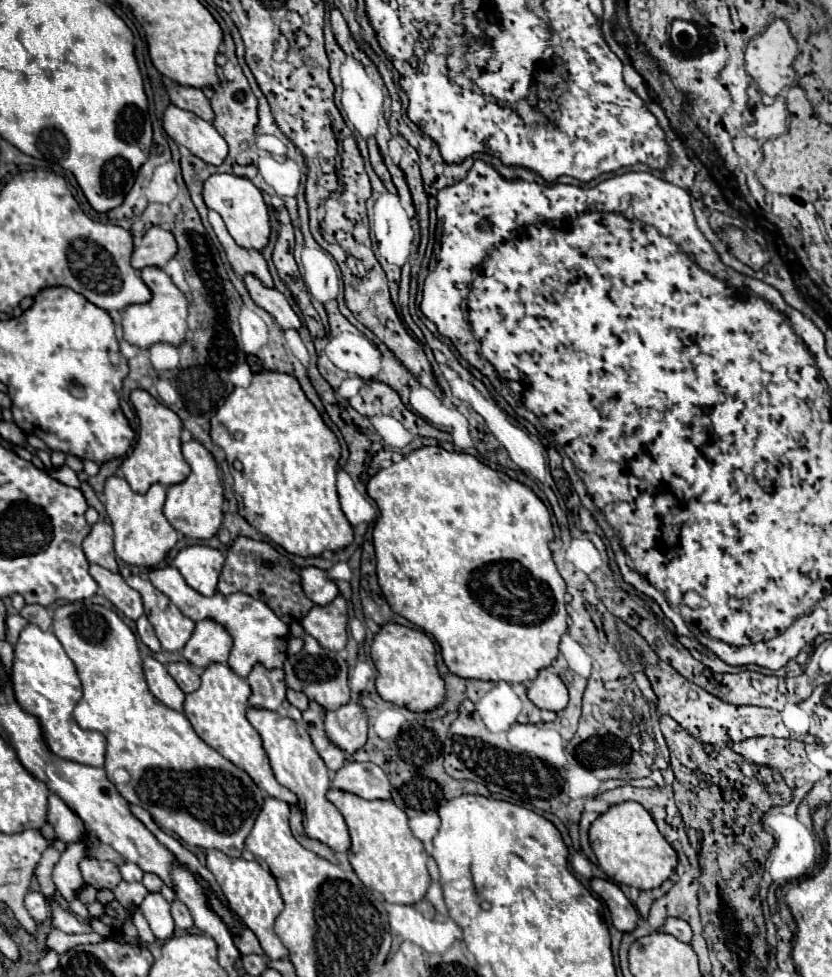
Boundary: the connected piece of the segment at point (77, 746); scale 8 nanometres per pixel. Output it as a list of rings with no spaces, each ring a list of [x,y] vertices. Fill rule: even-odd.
[[[32,625],[22,629],[20,639],[14,645],[12,687],[18,705],[26,713],[38,717],[44,731],[44,741],[54,755],[92,767],[104,767],[106,737],[98,731],[84,731],[74,721],[72,711],[82,697],[82,685],[74,663],[52,631],[40,631],[40,627]]]

